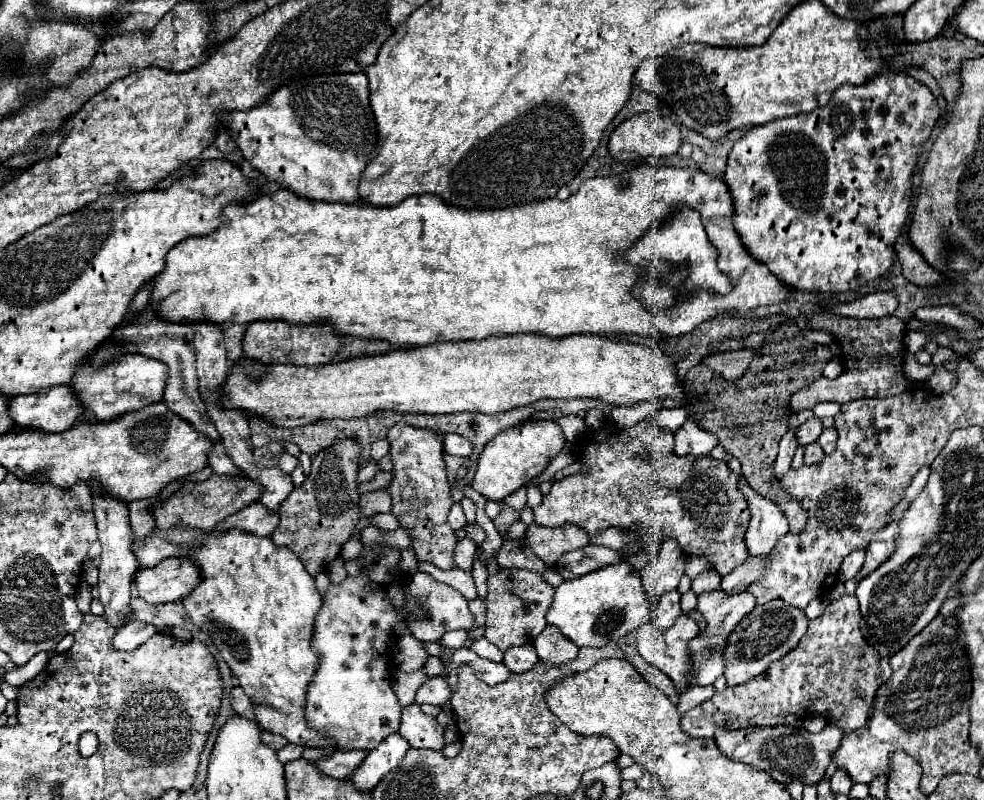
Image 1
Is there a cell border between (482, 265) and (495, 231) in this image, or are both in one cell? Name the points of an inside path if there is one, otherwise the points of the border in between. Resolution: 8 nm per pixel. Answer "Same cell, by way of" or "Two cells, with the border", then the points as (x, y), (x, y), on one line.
Same cell, by way of (500, 252)

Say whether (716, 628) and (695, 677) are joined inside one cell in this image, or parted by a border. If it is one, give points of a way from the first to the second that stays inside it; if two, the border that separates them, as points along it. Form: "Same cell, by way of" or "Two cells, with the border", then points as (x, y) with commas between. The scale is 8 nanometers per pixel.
Same cell, by way of (700, 647)

